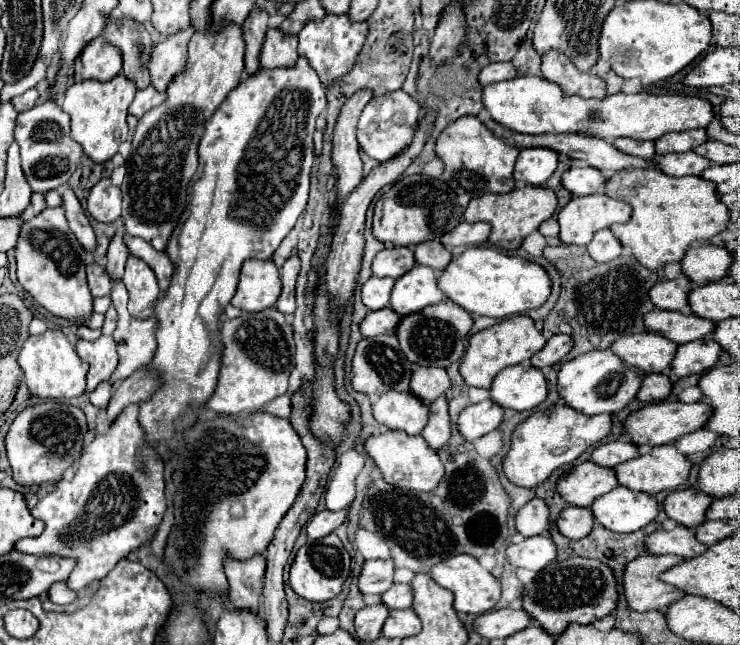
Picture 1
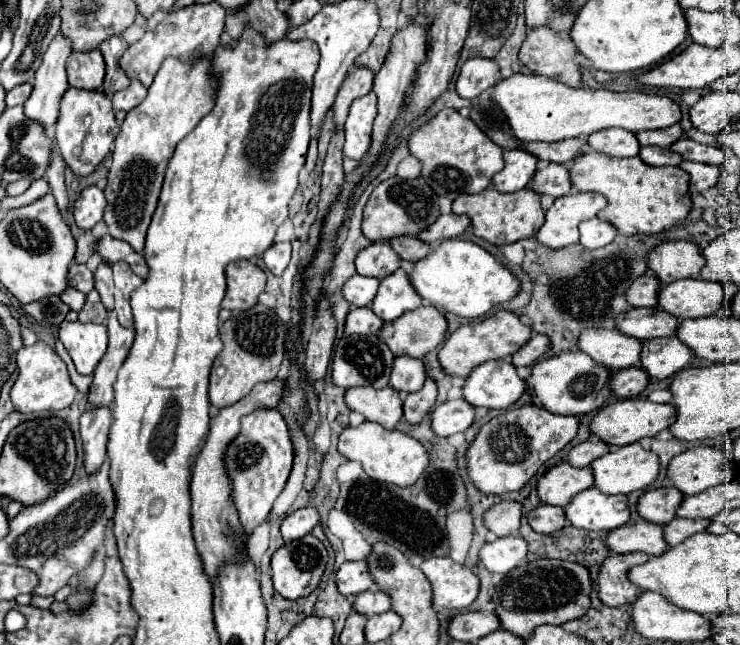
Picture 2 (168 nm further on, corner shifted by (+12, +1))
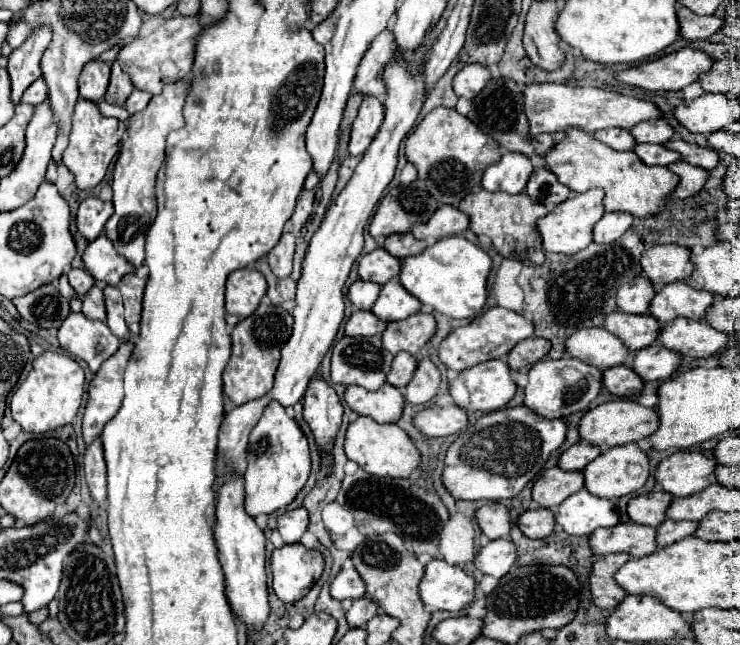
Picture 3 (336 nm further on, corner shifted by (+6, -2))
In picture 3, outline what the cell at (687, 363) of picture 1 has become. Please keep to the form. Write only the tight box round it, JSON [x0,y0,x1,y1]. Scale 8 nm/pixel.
[632,342,682,380]

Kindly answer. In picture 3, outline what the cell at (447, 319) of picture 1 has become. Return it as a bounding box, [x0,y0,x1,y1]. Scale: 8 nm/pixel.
[382,314,436,356]

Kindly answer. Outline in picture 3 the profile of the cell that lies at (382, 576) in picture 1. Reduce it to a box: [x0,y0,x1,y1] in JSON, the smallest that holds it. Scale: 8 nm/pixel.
[330,568,366,600]

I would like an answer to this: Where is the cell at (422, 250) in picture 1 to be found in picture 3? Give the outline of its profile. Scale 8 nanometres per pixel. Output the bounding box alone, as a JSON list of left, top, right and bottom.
[384,232,424,258]

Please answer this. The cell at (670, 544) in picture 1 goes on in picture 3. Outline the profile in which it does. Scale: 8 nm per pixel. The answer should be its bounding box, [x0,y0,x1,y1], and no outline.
[588,522,656,558]

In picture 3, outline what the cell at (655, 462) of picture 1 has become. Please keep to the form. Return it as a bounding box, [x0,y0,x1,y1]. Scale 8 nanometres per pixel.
[584,444,648,500]

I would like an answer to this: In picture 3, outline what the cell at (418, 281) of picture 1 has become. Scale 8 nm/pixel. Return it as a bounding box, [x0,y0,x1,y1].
[372,278,422,322]

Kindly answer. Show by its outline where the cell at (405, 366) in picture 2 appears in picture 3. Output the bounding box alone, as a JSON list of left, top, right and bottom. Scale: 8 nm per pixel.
[386,352,416,388]

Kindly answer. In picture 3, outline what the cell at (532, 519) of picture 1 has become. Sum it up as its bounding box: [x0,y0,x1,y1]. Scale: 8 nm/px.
[476,502,512,540]

